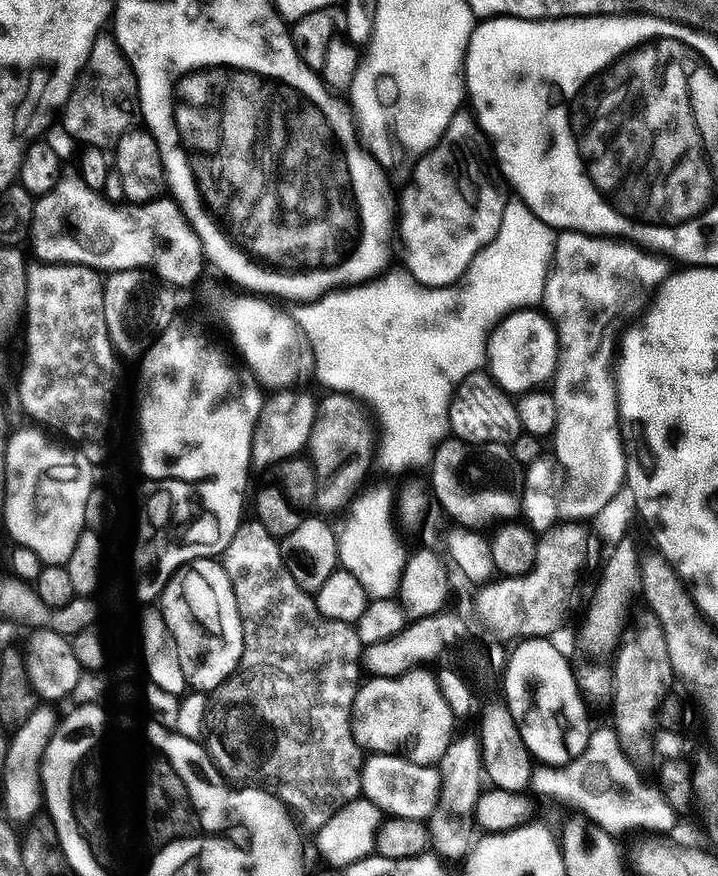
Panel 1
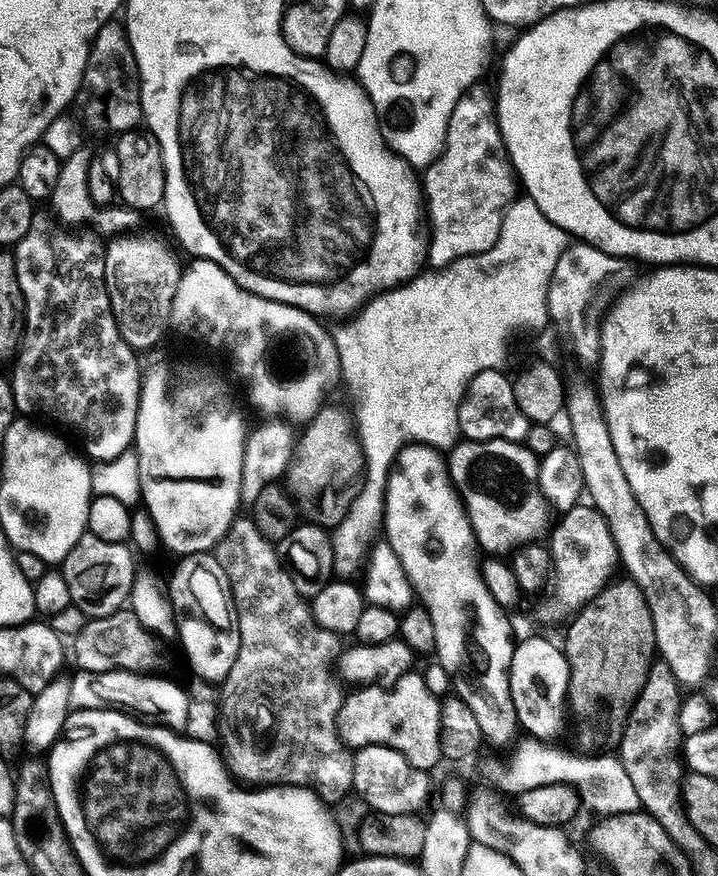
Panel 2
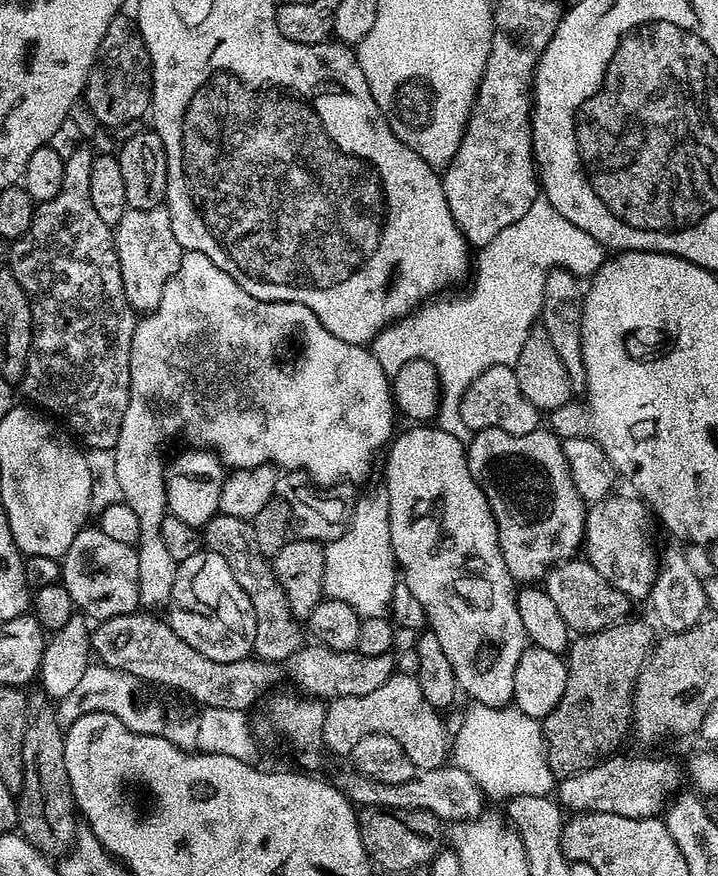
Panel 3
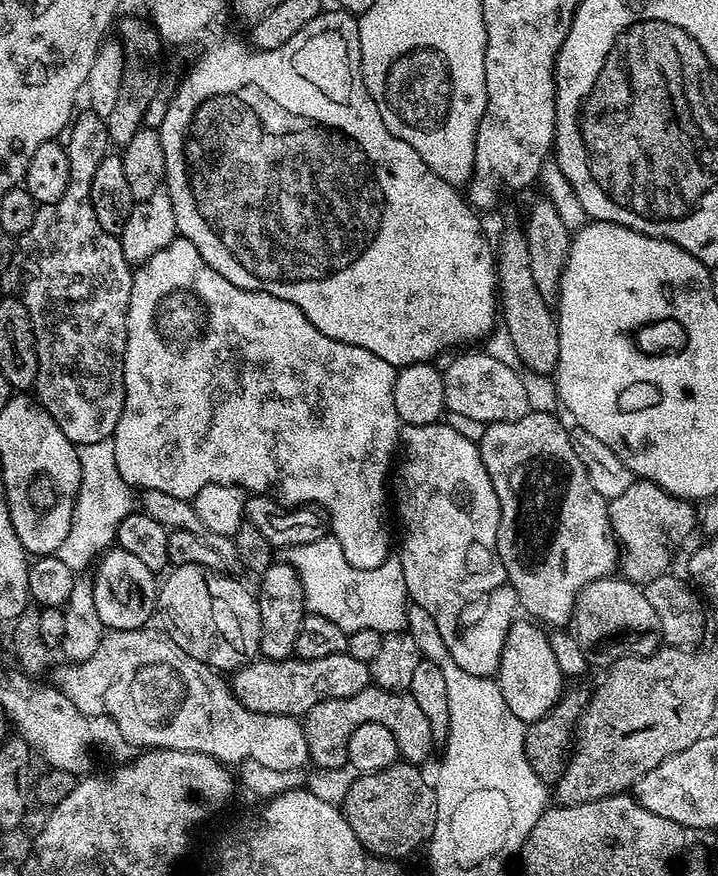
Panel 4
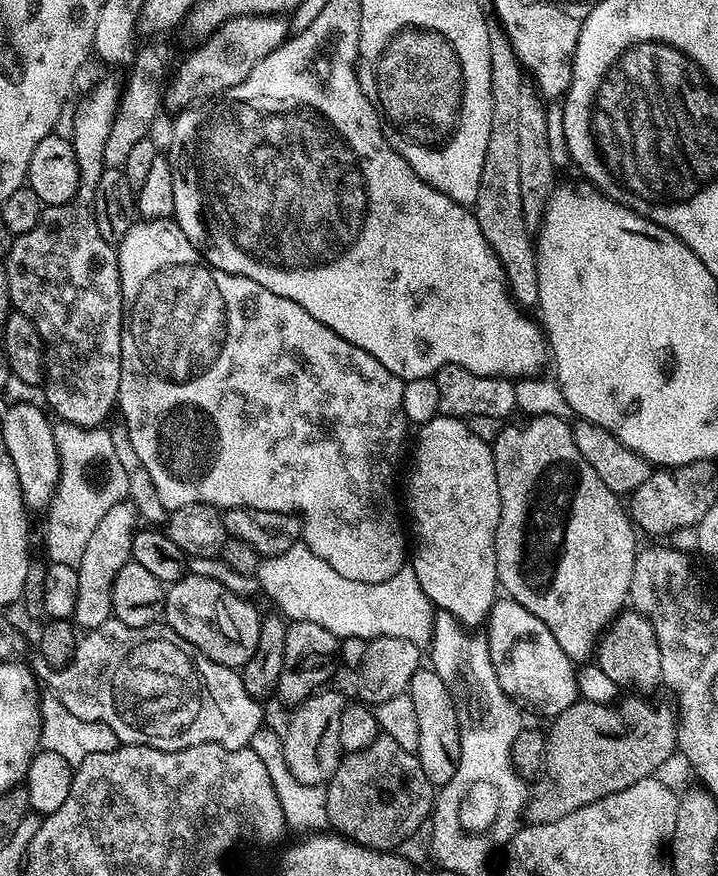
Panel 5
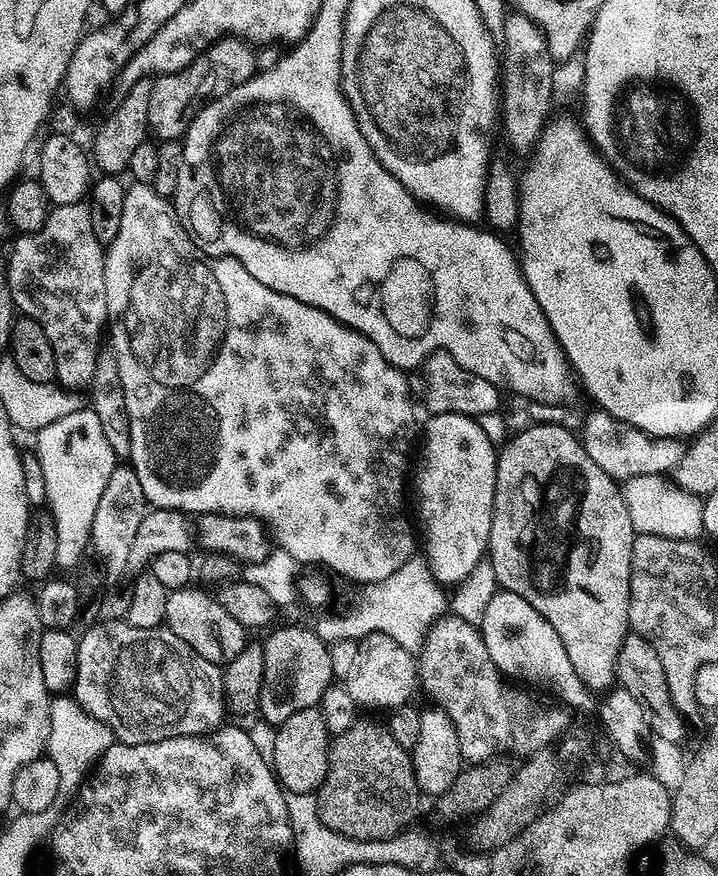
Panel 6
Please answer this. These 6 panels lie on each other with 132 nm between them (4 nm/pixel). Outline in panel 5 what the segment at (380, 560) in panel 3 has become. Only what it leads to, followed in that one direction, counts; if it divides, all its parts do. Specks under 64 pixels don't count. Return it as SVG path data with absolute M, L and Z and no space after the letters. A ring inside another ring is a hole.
M298 542L282 554L263 557L255 577L260 582L260 592L274 600L281 608L277 609L289 621L318 622L318 626L326 626L326 630L330 630L330 634L334 634L340 640L362 638L371 641L378 639L379 636L389 636L390 638L404 638L416 643L421 650L427 649L432 643L434 605L430 602L430 598L426 598L410 566L400 568L398 574L382 582L355 581L354 578L346 578L338 574L338 570L334 570L330 562L324 562L318 554L314 554L314 550L308 548L307 544Z

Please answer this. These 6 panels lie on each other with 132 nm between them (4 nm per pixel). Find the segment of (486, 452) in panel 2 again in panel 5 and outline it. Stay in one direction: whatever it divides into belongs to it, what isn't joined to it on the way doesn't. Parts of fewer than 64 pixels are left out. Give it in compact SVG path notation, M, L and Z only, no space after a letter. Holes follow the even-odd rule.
M532 416L525 419L525 424L512 424L509 428L504 428L496 436L496 444L491 445L494 466L496 467L496 477L500 487L500 521L496 527L496 579L499 587L503 589L509 597L516 600L530 612L536 615L549 627L550 633L554 634L554 639L565 651L565 654L573 662L588 662L593 659L596 645L599 644L604 629L616 619L629 603L628 591L630 590L630 578L634 574L634 562L638 551L636 544L637 529L630 515L629 509L620 505L621 497L598 478L598 470L582 458L582 450L574 442L572 424L567 419L554 416Z

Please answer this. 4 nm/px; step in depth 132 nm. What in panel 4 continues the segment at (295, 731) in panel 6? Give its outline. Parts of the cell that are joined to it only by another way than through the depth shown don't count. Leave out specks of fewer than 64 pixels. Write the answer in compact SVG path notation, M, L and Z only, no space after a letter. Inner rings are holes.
M370 684L366 690L359 691L351 698L327 699L320 702L305 713L302 723L307 740L309 761L328 770L345 767L348 761L350 735L366 722L384 723L380 716L400 716L400 704L415 704L411 693L407 691L391 691Z

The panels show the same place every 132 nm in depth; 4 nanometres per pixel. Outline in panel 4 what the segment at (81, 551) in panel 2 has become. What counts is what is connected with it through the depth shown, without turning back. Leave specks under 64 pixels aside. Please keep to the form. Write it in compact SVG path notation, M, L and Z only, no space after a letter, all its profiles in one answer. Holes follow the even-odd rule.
M115 546L103 553L100 569L92 580L94 590L94 607L98 609L98 618L102 618L105 629L113 632L122 630L138 630L149 623L152 607L158 604L158 580L153 572L134 554L126 554L126 550Z

